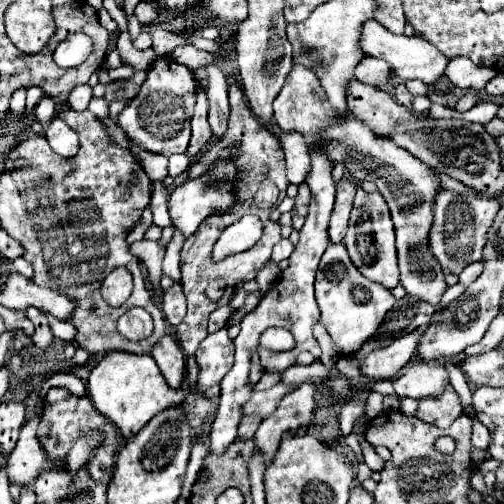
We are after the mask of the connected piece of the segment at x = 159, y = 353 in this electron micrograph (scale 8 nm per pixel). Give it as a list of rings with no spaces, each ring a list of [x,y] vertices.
[[[162,336],[154,344],[152,358],[156,360],[168,386],[180,388],[180,384],[184,382],[184,370],[186,370],[186,356],[182,346],[172,336]]]

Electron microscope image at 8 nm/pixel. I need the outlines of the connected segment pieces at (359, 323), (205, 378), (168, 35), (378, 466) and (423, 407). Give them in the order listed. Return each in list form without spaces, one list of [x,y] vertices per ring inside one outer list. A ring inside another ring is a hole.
[[[340,242],[328,246],[320,260],[316,274],[316,302],[322,312],[320,322],[326,326],[336,348],[340,350],[340,354],[350,354],[356,352],[368,338],[376,334],[380,322],[384,320],[386,312],[394,306],[396,298],[382,284],[364,278],[352,264],[346,246]]]
[[[222,328],[214,334],[208,334],[202,340],[202,344],[196,352],[196,362],[200,366],[198,388],[206,390],[224,378],[224,374],[234,364],[234,344],[232,344],[226,328]]]
[[[154,28],[152,30],[152,48],[154,48],[156,54],[170,54],[182,42],[184,40],[170,30],[164,30],[164,28]]]
[[[362,438],[360,440],[362,452],[364,452],[364,462],[372,468],[372,470],[382,470],[384,468],[384,460],[375,452],[374,448]]]
[[[448,384],[438,398],[422,398],[416,410],[416,416],[420,420],[436,424],[440,428],[448,428],[460,414],[462,414],[462,404],[452,384]]]

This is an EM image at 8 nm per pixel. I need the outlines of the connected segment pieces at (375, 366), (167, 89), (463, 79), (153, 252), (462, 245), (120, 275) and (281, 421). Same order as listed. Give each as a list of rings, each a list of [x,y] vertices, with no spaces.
[[[416,328],[414,332],[408,332],[404,336],[400,336],[398,340],[394,340],[388,348],[382,350],[374,350],[370,352],[362,362],[362,374],[372,378],[372,380],[390,380],[398,374],[398,370],[412,360],[412,356],[416,354],[418,342],[420,342],[422,330]]]
[[[166,56],[156,60],[134,100],[120,112],[118,122],[122,130],[140,146],[158,154],[182,154],[190,142],[190,118],[196,104],[196,80],[194,74]]]
[[[450,58],[448,60],[448,68],[446,68],[446,76],[448,80],[464,90],[482,90],[486,86],[488,80],[492,80],[498,72],[494,68],[488,66],[478,66],[474,64],[470,58]]]
[[[140,240],[130,244],[130,252],[132,254],[140,254],[140,260],[146,264],[148,270],[148,278],[154,286],[160,284],[160,276],[162,276],[162,258],[166,252],[166,246],[160,240]]]
[[[448,190],[436,196],[434,224],[428,242],[432,246],[432,254],[440,260],[444,272],[460,274],[464,266],[468,266],[470,262],[478,262],[482,258],[482,248],[486,244],[486,230],[490,228],[498,208],[500,202],[494,198],[470,198]]]
[[[114,268],[102,282],[100,286],[102,298],[110,306],[122,306],[126,298],[130,296],[130,272],[128,268]]]
[[[302,382],[280,400],[278,408],[268,418],[260,422],[254,440],[268,462],[274,458],[280,438],[286,430],[292,430],[296,434],[306,432],[316,408],[314,392],[316,386],[312,382]]]

